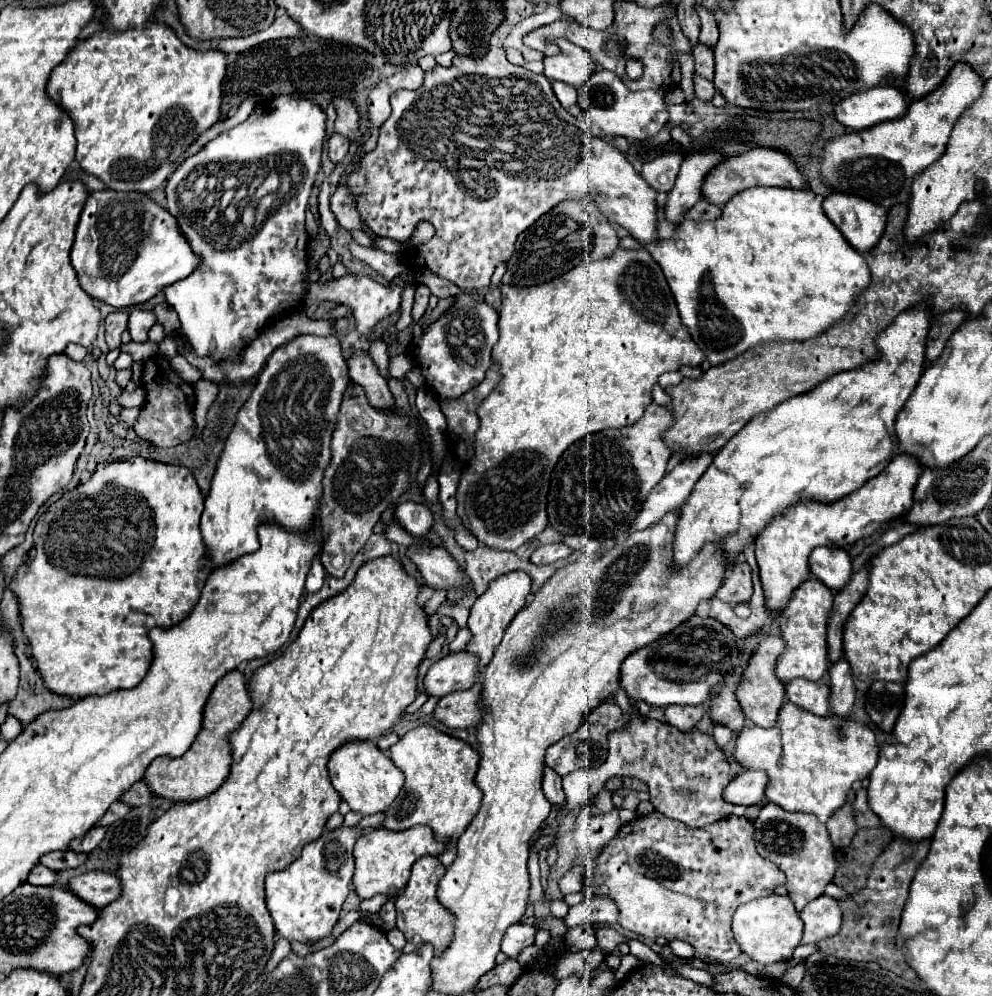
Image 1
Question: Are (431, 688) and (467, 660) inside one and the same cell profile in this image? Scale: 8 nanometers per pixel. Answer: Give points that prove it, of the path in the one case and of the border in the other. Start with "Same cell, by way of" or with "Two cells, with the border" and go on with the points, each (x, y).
Same cell, by way of (430, 680), (449, 664)

